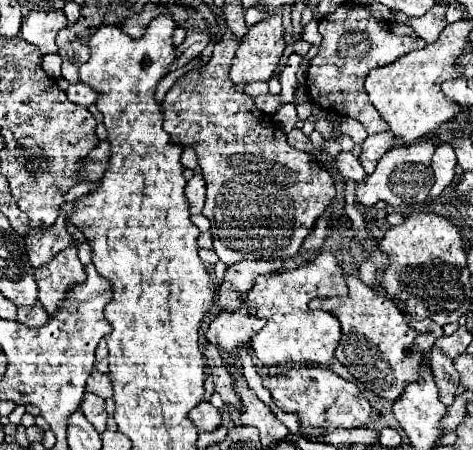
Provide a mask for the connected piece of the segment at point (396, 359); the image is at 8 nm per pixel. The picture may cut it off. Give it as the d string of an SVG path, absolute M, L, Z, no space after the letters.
M349 275L347 277L349 295L335 299L313 299L309 309L323 309L335 315L341 321L343 337L335 351L335 357L349 369L349 373L363 383L367 391L375 395L397 401L401 391L421 379L419 369L423 365L423 353L415 345L415 329L409 327L401 309L393 303L393 299L375 293L371 287L365 287L361 279Z

